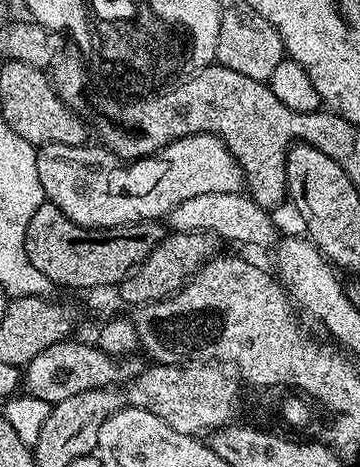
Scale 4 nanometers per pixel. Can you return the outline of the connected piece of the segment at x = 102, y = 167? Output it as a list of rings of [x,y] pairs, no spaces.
[[[217,135],[181,137],[154,157],[134,161],[118,159],[102,145],[91,146],[45,143],[35,152],[44,200],[82,227],[106,229],[159,221],[189,197],[239,191],[245,183],[243,170]]]

